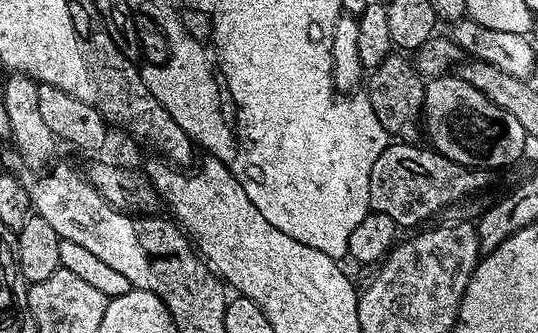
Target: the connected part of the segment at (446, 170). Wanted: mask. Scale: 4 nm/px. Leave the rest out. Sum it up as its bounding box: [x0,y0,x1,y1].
[368,143,493,227]

